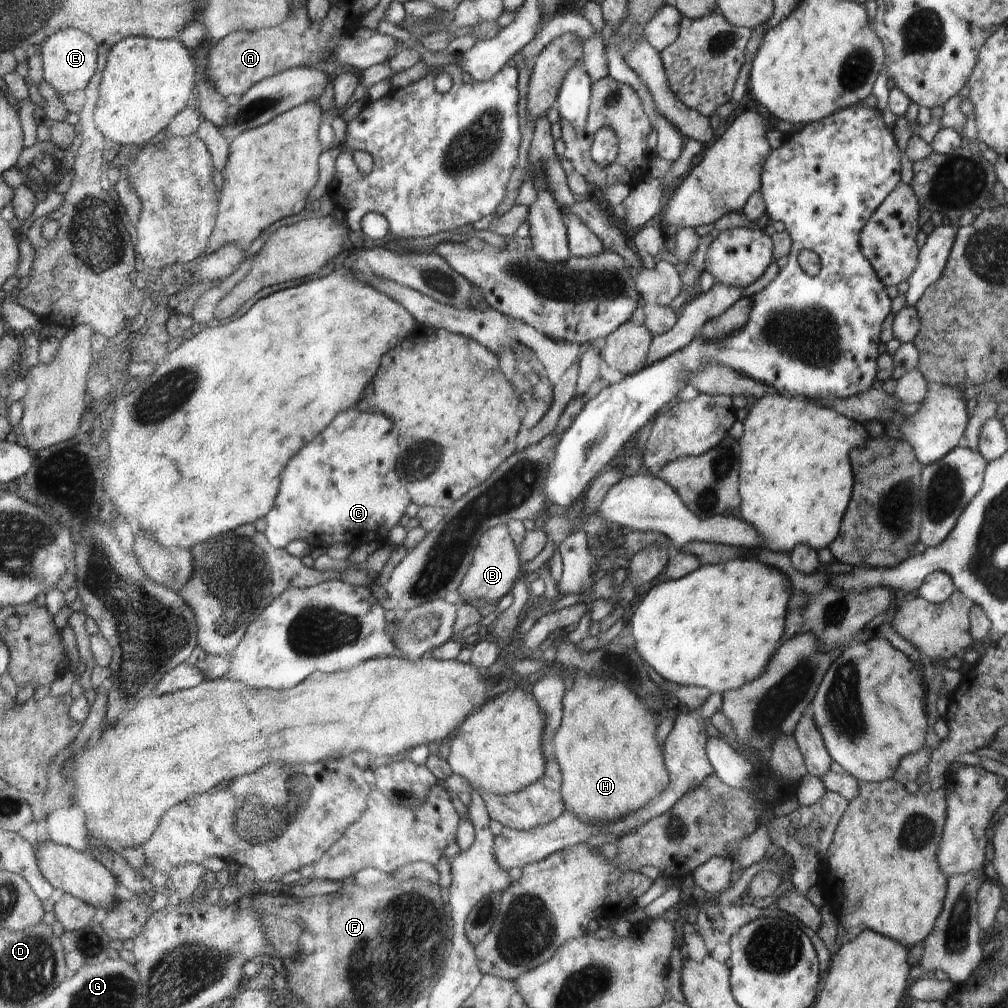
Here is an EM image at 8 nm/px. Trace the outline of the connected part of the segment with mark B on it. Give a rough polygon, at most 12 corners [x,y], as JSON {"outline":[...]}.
{"outline":[[507,523],[479,538],[456,598],[497,603],[520,562]]}

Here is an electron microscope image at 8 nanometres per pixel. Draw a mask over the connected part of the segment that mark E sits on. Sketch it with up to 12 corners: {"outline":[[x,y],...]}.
{"outline":[[67,28],[41,44],[43,79],[60,96],[96,74],[96,43]]}

